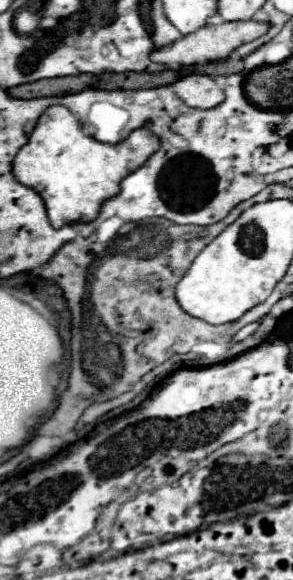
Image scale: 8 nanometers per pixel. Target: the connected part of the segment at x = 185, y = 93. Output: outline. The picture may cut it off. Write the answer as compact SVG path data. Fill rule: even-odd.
M200 73L180 77L176 83L172 83L172 89L186 105L198 109L216 107L224 99L224 93L216 85L216 81L210 75L200 75Z

